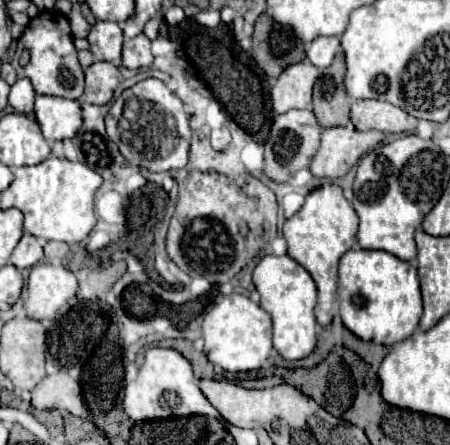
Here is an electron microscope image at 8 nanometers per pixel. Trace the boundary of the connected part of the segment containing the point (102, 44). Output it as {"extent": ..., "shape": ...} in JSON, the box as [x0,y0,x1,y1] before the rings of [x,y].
{"extent":[89,21,123,61],"shape":[[[97,21],[91,25],[89,35],[89,51],[99,61],[121,61],[121,45],[123,45],[123,31],[117,23],[111,21]]]}

